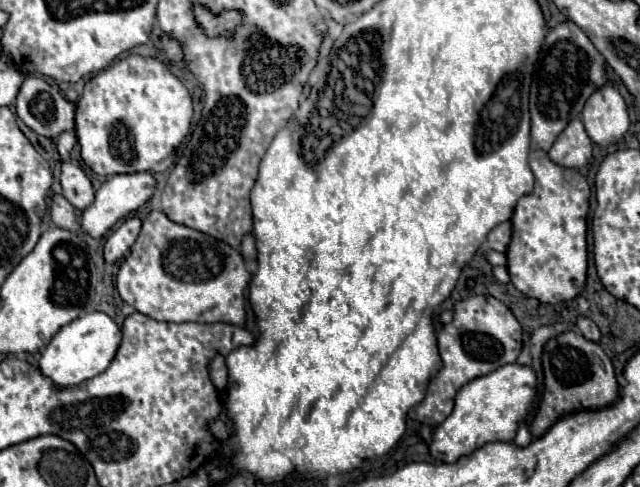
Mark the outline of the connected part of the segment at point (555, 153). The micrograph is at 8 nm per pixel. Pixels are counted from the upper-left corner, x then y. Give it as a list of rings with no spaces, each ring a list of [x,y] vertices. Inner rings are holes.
[[[579,118],[571,120],[567,128],[559,134],[555,144],[549,150],[549,156],[555,164],[567,168],[583,168],[591,158],[591,138],[585,132],[585,126]]]

